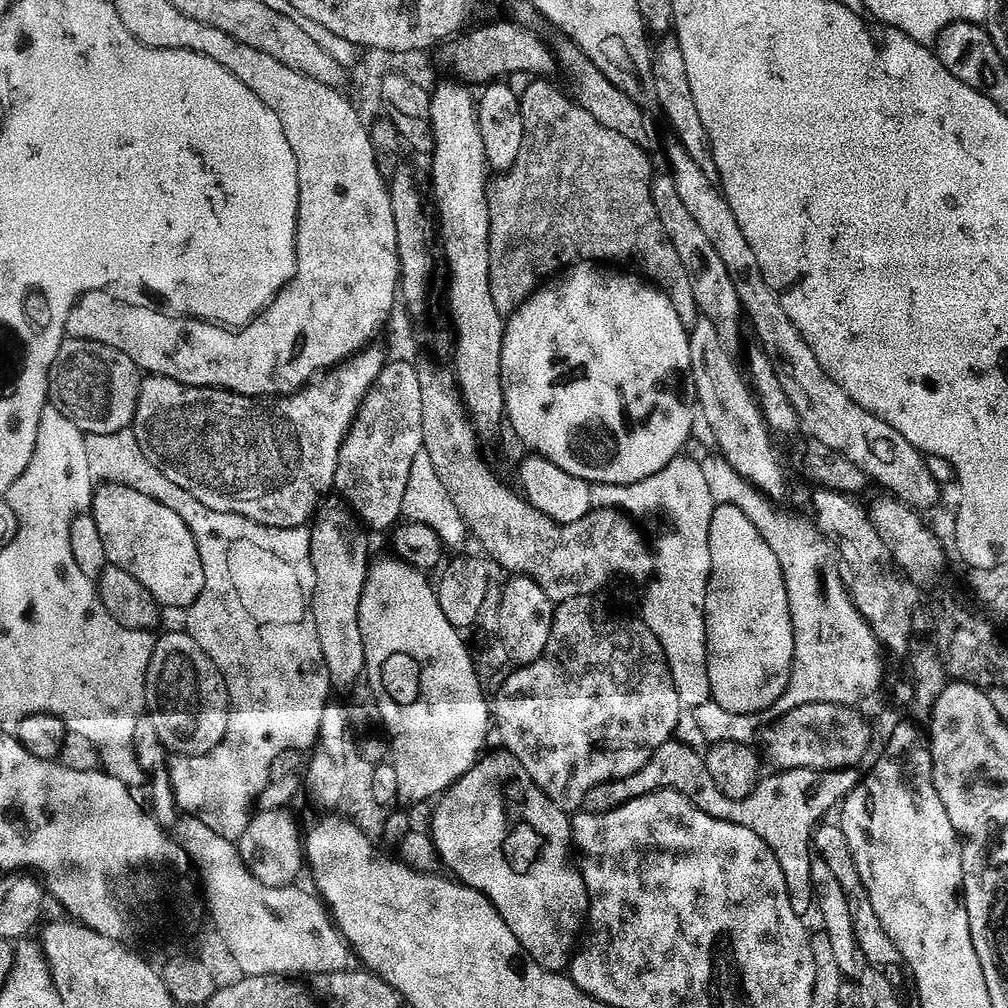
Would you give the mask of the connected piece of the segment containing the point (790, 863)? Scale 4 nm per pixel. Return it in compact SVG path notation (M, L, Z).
M786 768L767 779L761 779L755 790L741 798L728 798L720 808L713 809L713 815L720 820L728 820L734 824L746 826L754 830L775 850L780 859L780 864L786 874L788 889L791 890L792 905L795 912L806 916L816 906L816 885L812 879L812 842L818 822L832 809L837 809L847 797L863 782L864 776L860 770L849 768L845 770L816 770L812 768Z

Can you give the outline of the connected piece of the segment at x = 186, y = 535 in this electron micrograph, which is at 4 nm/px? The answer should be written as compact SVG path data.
M127 482L119 483L101 488L99 485L90 505L111 555L140 576L161 605L192 605L206 586L206 570L196 536L184 517L169 504Z

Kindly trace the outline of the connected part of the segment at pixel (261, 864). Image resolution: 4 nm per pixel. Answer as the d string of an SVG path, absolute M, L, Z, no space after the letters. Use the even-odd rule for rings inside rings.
M289 809L259 811L249 823L244 836L238 842L240 855L249 870L268 887L282 888L295 885L300 871L306 868L304 836Z

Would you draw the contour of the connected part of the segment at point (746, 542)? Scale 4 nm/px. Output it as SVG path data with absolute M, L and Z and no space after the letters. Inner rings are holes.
M729 502L717 507L713 516L712 550L718 563L719 580L713 585L710 613L711 686L713 701L734 713L757 714L780 699L792 682L796 656L796 630L792 604L782 562L758 527Z

